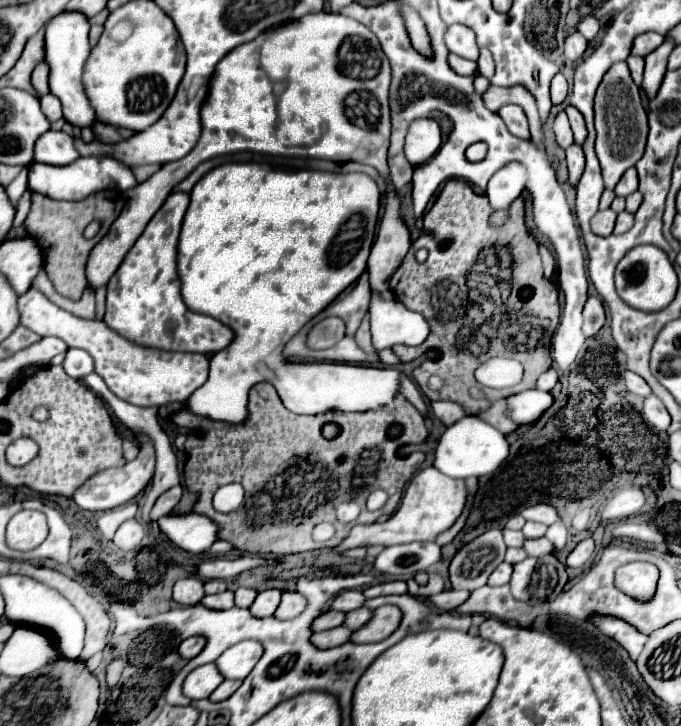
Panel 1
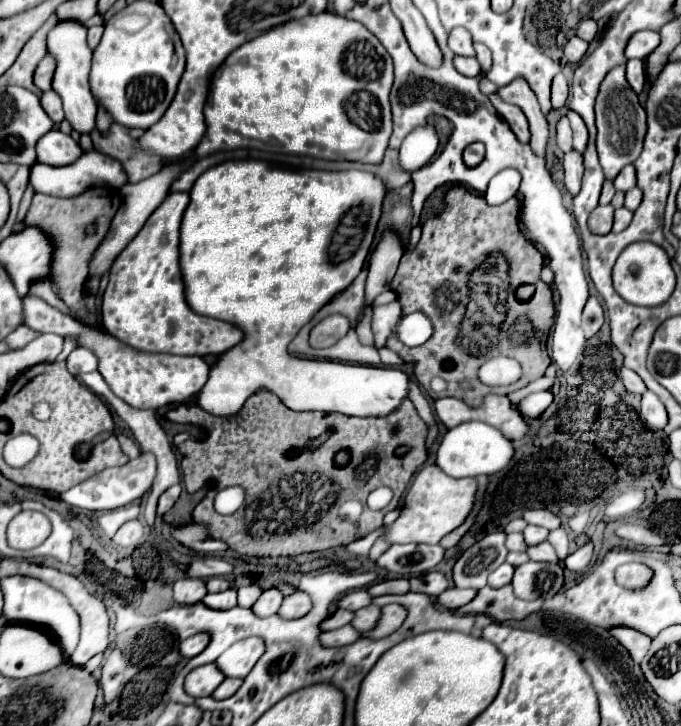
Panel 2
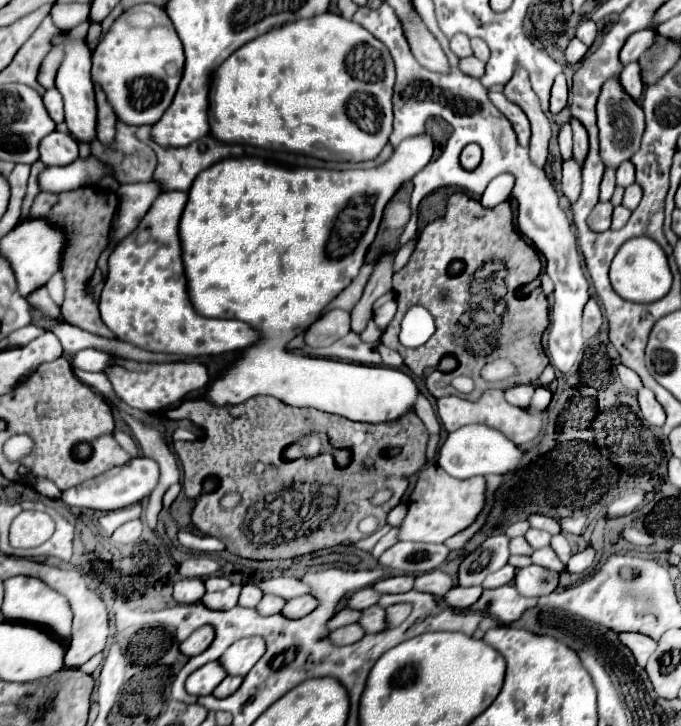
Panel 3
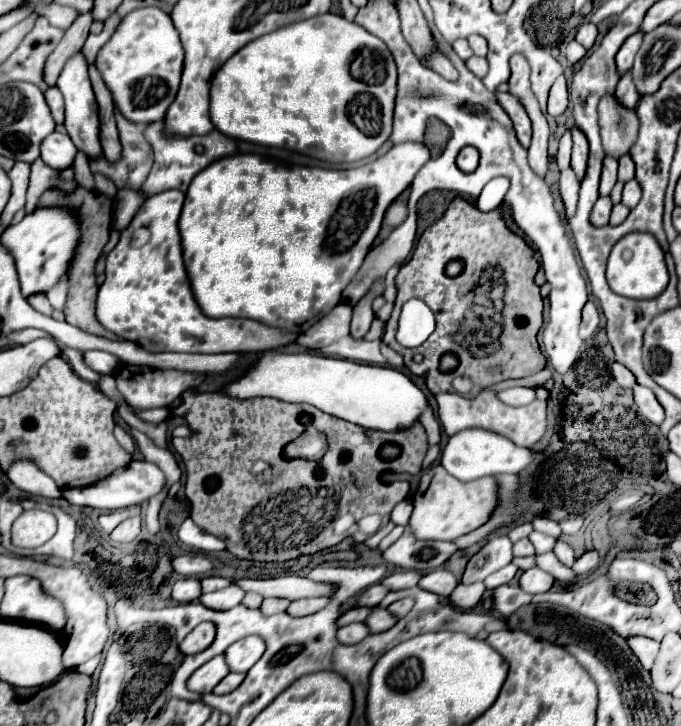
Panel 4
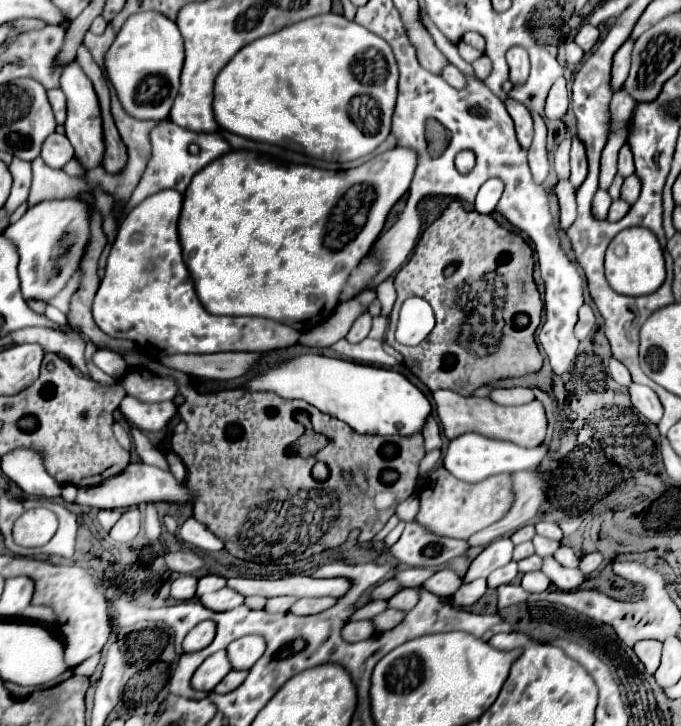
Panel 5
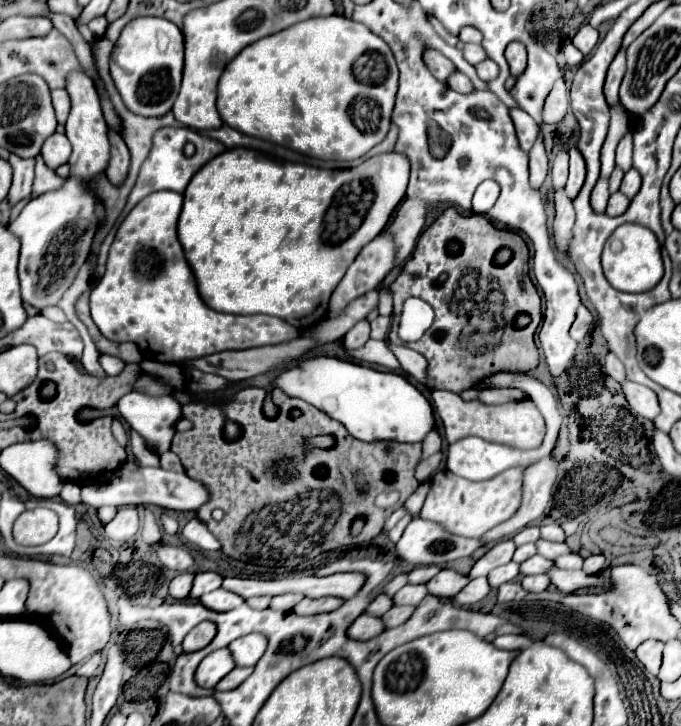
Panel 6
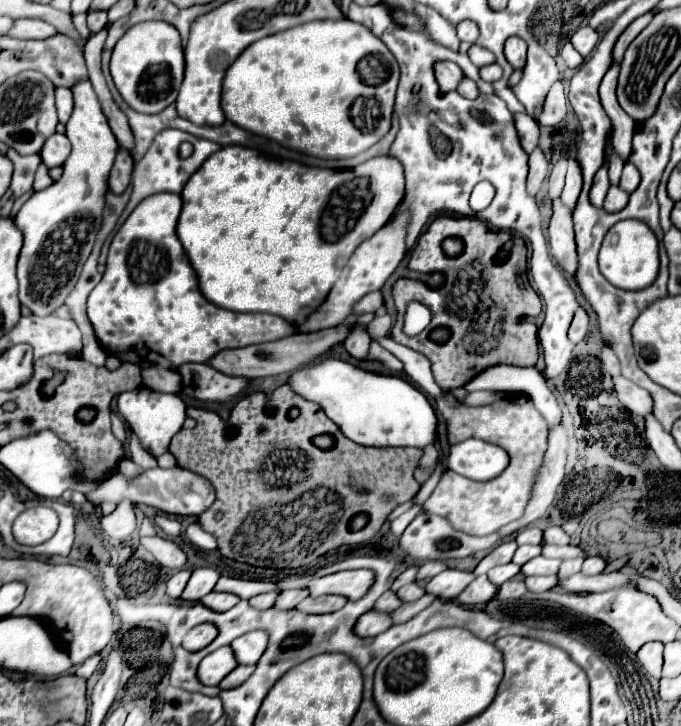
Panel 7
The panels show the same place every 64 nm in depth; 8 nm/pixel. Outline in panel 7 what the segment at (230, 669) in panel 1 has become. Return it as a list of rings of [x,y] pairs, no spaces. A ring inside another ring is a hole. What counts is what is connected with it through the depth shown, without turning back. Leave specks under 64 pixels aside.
[[[256,630],[256,632],[248,632],[240,638],[236,638],[230,646],[234,650],[238,664],[256,664],[260,660],[260,656],[264,654],[266,644],[268,644],[268,634]]]

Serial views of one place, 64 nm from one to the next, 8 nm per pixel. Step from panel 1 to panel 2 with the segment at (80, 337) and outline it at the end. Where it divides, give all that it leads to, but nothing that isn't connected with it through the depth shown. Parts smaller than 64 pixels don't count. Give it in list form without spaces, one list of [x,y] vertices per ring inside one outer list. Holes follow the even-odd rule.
[[[26,294],[22,298],[24,308],[24,324],[34,328],[40,334],[58,334],[62,338],[72,338],[78,346],[92,350],[98,358],[98,372],[110,386],[110,390],[122,398],[124,402],[132,404],[134,408],[162,408],[166,404],[182,404],[190,396],[202,390],[208,380],[208,364],[200,356],[174,356],[174,354],[154,354],[142,352],[110,336],[106,330],[96,326],[84,324],[82,320],[74,320],[70,314],[60,312],[58,308],[50,306],[42,298],[34,294]]]

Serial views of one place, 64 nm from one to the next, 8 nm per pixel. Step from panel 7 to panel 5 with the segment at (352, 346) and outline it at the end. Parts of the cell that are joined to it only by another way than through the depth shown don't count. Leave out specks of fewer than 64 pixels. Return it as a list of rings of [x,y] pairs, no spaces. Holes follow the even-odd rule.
[[[368,312],[360,314],[360,316],[356,318],[356,322],[352,324],[346,340],[348,340],[348,342],[360,342],[360,340],[364,340],[364,338],[368,336],[368,332],[370,332],[370,324],[372,324],[372,316],[370,316]]]

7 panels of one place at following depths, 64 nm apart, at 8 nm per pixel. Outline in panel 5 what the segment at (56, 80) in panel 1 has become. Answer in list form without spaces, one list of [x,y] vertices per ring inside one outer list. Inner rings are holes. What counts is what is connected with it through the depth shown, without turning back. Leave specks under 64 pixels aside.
[[[78,60],[70,62],[64,68],[64,72],[60,76],[60,88],[66,94],[66,102],[68,102],[68,118],[66,118],[66,124],[64,124],[66,126],[66,136],[76,150],[76,158],[82,162],[82,166],[86,170],[90,170],[96,164],[102,164],[102,156],[104,156],[102,118],[100,118],[100,106],[98,106],[98,98],[96,98],[96,92],[92,88],[92,82],[86,78]]]

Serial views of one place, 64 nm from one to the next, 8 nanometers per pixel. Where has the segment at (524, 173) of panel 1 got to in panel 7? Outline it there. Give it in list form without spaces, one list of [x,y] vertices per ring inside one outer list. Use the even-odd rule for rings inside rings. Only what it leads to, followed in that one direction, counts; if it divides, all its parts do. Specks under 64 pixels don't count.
[[[480,182],[480,184],[476,184],[476,188],[470,196],[470,208],[474,212],[482,212],[484,208],[490,206],[494,196],[496,196],[496,188],[490,182]]]

